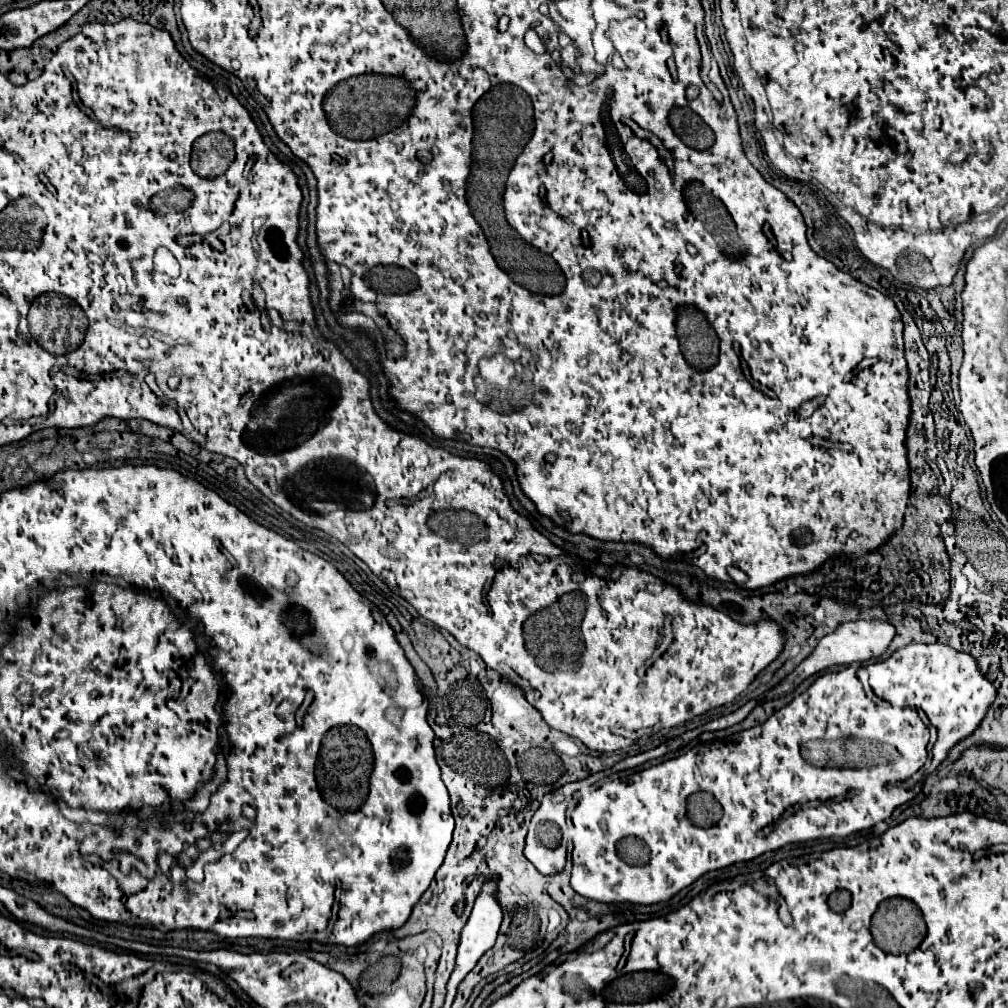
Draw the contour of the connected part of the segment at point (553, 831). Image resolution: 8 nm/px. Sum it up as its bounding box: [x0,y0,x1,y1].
[525,794,565,876]

